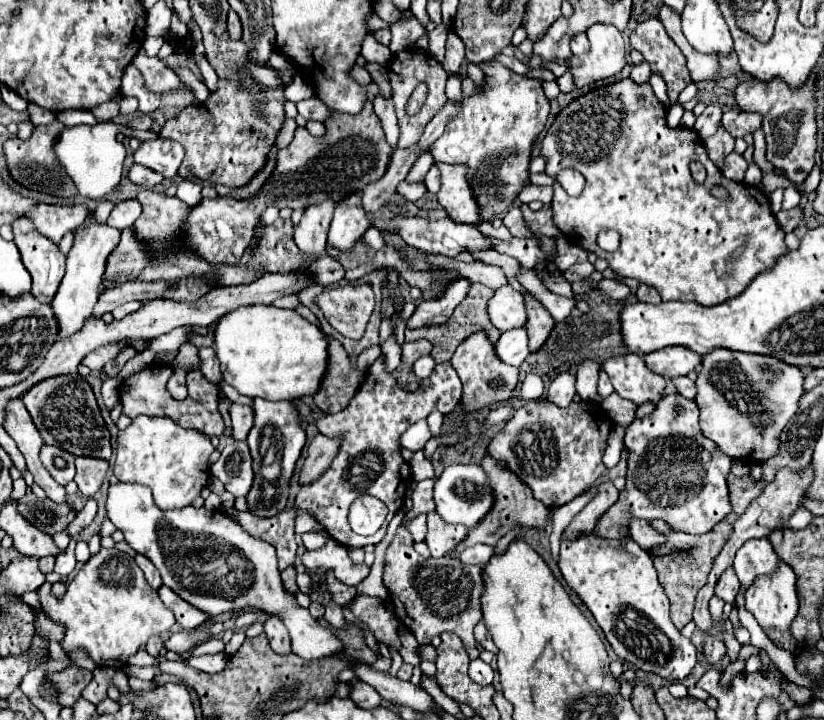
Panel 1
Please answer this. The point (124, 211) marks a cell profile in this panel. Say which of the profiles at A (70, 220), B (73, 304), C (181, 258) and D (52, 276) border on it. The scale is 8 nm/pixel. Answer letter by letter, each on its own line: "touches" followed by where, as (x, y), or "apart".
A: apart
B: touches (113, 227)
C: touches (141, 210)
D: apart

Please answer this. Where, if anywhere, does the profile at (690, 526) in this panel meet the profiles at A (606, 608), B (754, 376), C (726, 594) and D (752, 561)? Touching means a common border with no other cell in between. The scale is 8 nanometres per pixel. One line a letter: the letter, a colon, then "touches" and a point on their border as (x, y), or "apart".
A: touches (612, 536)
B: touches (705, 435)
C: apart
D: apart

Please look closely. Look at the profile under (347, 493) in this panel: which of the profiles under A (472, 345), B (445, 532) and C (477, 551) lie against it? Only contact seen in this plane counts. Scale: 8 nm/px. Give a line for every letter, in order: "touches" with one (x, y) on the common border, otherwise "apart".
A: touches (459, 378)
B: apart
C: apart

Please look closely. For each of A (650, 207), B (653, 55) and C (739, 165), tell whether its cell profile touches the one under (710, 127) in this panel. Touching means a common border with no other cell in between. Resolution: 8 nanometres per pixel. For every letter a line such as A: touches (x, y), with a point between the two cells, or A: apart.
A: touches (697, 134)
B: apart
C: apart

